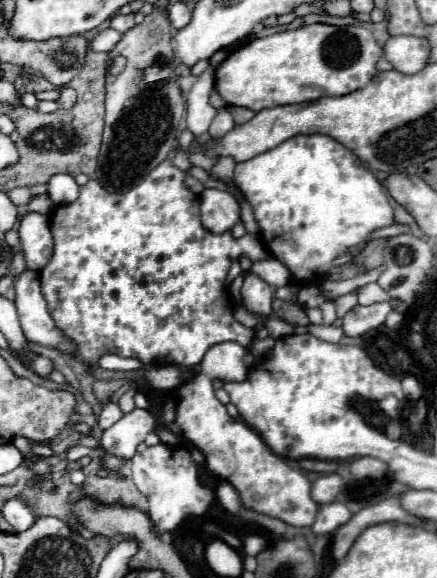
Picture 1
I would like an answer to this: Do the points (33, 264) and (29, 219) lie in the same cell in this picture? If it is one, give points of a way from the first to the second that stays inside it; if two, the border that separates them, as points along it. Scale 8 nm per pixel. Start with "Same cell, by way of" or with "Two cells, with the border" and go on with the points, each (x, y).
Same cell, by way of (28, 242)

